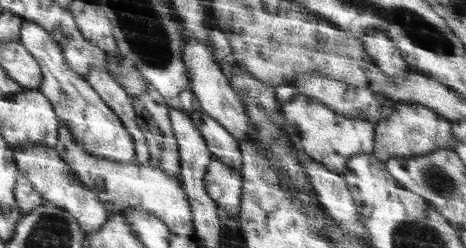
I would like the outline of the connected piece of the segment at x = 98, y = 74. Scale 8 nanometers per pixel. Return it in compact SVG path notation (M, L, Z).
M95 66L87 72L86 80L90 82L94 89L102 97L115 114L125 123L126 129L134 138L134 146L137 150L135 160L139 163L145 163L149 159L149 152L143 132L137 126L137 114L133 106L132 97L120 86L120 83L110 76L105 68Z

